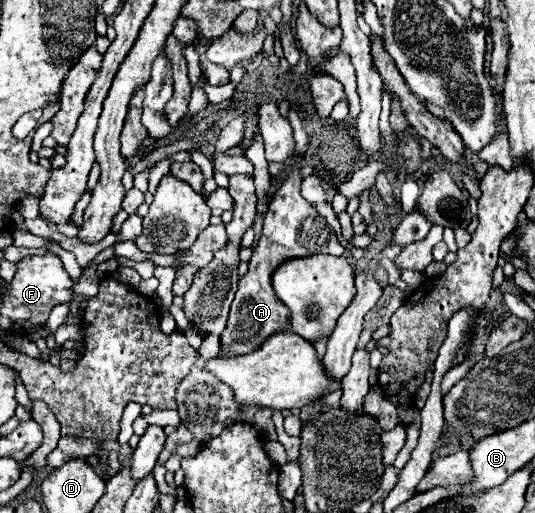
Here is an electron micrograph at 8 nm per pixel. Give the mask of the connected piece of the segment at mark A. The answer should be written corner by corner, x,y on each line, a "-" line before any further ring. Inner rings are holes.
294,155
292,159
294,159
292,173
288,175
288,179
282,183
282,187
274,195
274,199
268,207
268,213
264,217
262,237
250,259
248,273
244,277
240,277
238,291
236,291
236,297
230,307
230,317
228,317
226,329
222,331
220,337
207,336
203,340
202,346
197,349
201,357
198,358
195,365
200,369
203,369
210,359
219,355
220,347
226,349
230,355
246,355
246,353
256,351
270,335
286,331
290,327
290,311
276,297
276,293
272,289
272,275
284,261
296,259
296,257
310,257
310,255
318,255
318,253
338,257
338,255
344,255
344,251
346,251
338,243
336,233
326,223
326,219
320,217
306,199
302,199
302,195
300,195
300,181
302,181
300,155

